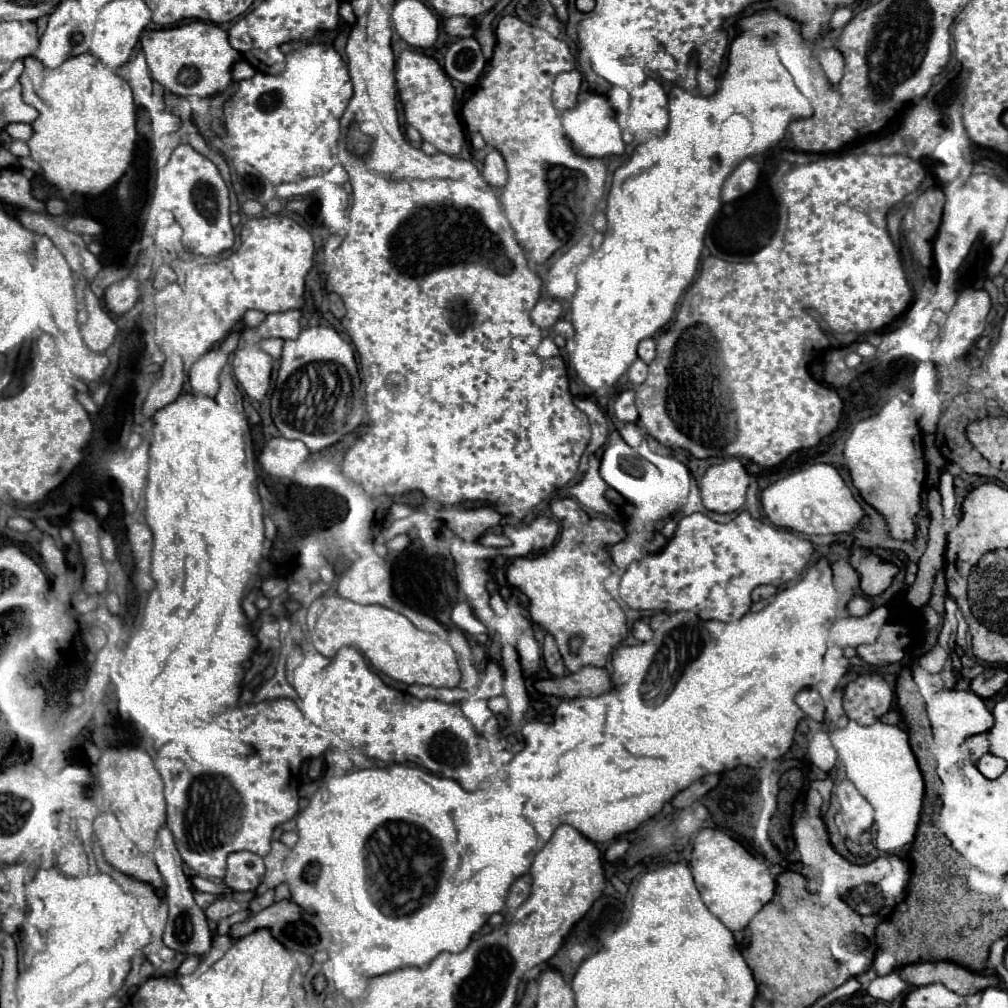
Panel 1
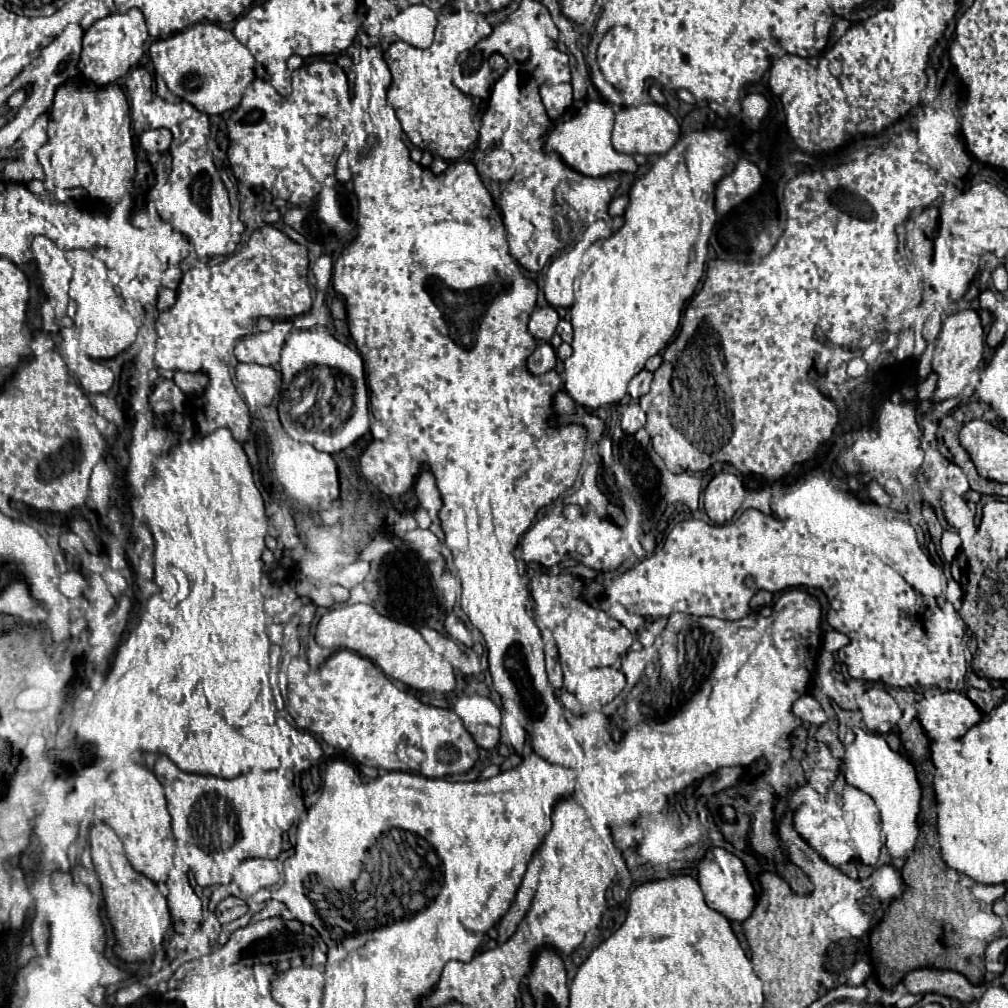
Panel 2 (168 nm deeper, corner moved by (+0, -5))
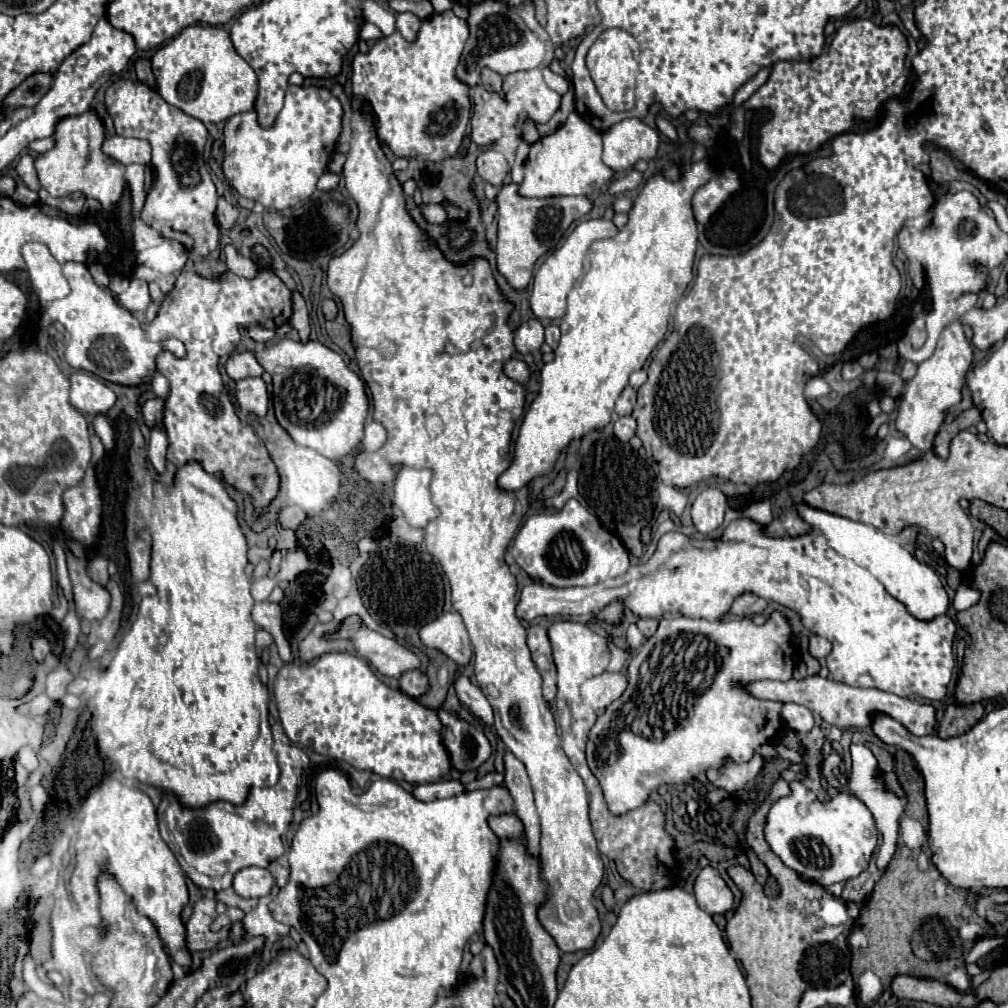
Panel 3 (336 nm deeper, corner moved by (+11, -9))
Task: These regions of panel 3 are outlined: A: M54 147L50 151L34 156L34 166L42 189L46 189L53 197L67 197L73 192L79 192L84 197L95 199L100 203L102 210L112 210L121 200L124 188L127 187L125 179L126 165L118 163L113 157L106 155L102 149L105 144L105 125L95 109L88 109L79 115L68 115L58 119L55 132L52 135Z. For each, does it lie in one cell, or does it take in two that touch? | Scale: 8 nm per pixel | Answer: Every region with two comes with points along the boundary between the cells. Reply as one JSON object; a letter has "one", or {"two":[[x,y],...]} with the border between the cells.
{"A":"one"}

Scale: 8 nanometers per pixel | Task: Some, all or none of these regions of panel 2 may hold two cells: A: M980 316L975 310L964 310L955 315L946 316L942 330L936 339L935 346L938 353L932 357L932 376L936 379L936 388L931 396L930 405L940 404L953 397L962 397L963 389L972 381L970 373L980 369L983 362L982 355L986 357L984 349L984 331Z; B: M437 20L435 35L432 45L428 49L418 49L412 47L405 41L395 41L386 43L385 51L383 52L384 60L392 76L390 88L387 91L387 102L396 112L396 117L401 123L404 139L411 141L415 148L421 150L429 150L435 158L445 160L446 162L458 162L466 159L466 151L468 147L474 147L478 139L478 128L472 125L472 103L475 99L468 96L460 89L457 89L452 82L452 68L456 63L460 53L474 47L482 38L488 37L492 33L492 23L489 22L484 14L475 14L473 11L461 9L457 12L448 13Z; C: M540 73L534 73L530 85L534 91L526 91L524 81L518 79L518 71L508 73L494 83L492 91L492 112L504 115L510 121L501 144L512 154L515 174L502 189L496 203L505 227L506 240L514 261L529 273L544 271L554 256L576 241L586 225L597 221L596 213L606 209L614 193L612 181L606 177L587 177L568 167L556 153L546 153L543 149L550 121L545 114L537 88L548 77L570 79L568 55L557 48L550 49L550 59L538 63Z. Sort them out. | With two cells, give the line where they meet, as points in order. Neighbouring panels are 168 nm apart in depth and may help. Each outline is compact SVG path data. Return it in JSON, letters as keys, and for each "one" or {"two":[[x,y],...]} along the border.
{"A":"one","B":"one","C":"one"}

